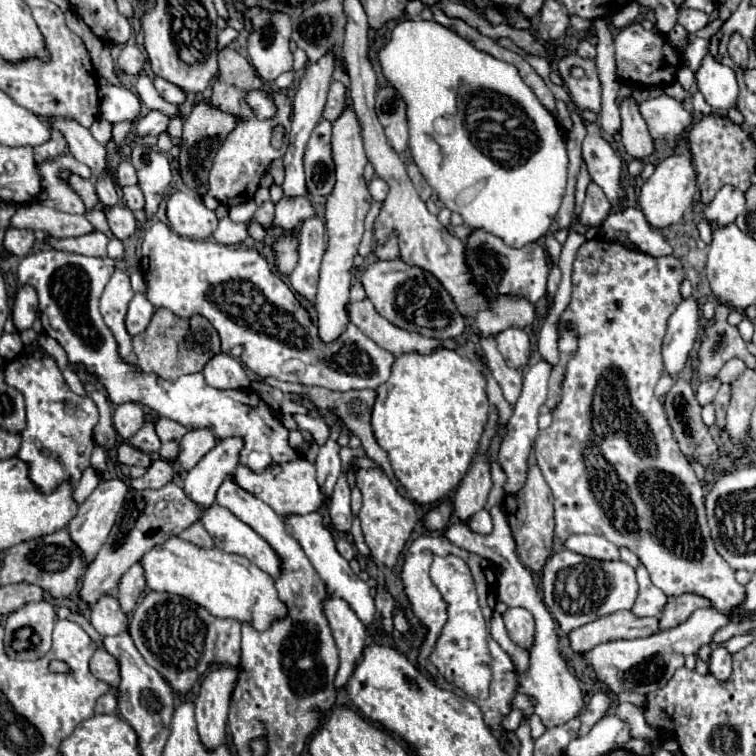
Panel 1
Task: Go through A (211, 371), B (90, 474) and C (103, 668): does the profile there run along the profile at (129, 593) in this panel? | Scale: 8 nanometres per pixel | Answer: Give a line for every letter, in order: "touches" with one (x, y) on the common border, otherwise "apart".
A: apart
B: apart
C: apart

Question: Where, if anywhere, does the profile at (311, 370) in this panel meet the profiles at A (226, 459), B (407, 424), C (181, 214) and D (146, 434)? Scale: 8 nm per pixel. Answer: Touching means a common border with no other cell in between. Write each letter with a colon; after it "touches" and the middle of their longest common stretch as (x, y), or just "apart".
A: apart
B: touches (389, 375)
C: touches (183, 235)
D: apart

